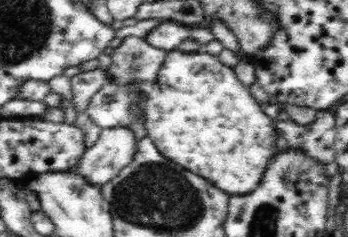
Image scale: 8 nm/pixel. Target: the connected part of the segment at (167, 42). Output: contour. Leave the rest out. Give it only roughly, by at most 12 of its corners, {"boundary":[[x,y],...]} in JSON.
{"boundary":[[170,20],[143,39],[152,48],[171,51],[188,35],[202,46],[216,39],[210,29]]}

